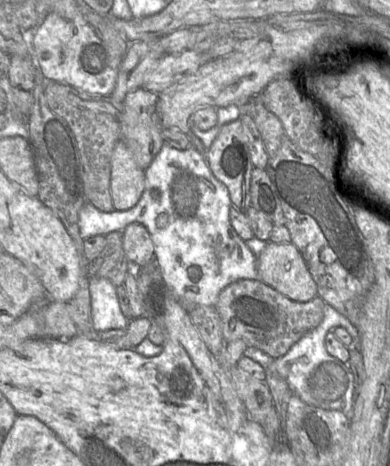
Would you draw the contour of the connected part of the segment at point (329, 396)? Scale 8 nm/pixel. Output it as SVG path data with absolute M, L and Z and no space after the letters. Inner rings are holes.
M325 304L324 316L320 325L306 333L284 356L275 359L274 366L278 374L285 379L291 392L303 402L321 409L340 411L350 420L355 378L350 367L331 356L325 347L326 334L335 327L345 328L352 337L353 346L359 350L360 335L355 325L332 306Z

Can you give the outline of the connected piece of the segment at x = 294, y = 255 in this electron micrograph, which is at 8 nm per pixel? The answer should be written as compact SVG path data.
M268 242L256 268L261 281L293 301L308 302L318 296L308 266L292 242Z

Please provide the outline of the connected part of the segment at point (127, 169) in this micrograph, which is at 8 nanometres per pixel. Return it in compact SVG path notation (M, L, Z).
M119 140L111 157L110 191L115 210L134 207L145 188L145 171L140 168L131 151Z

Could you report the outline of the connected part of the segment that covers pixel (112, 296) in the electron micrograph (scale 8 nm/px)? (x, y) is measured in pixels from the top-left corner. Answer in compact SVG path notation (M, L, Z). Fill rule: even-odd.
M89 278L91 321L94 333L127 329L129 319L122 313L116 287L106 278Z

